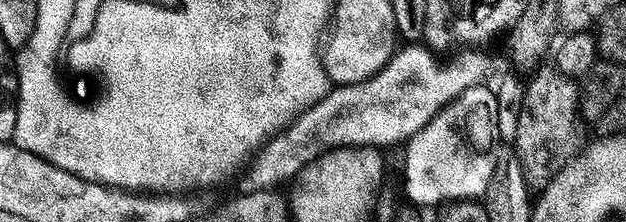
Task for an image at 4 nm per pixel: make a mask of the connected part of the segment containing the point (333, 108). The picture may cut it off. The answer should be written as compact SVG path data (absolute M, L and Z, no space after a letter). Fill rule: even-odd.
M403 45L396 50L390 61L379 72L367 80L357 84L332 86L324 99L302 111L290 125L284 127L279 134L271 136L255 152L246 168L248 171L243 179L242 190L244 192L265 191L278 188L280 186L278 183L290 184L295 176L301 173L301 169L305 169L305 165L317 161L317 157L338 147L388 149L387 147L393 146L394 143L406 144L418 130L425 129L431 119L443 108L454 103L459 95L483 79L483 59L475 52L478 50L464 51L467 52L457 56L456 59L443 59L447 57L440 57L426 45Z

